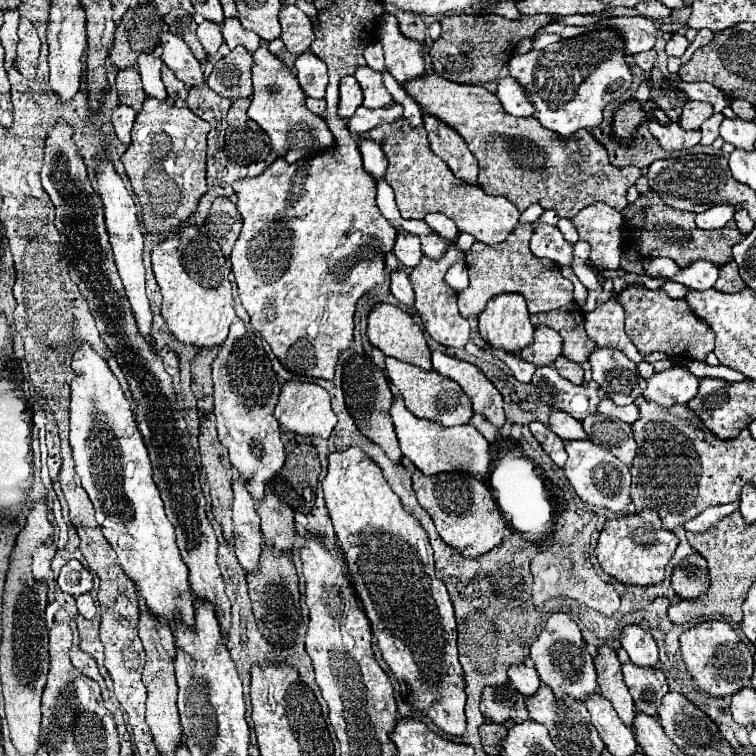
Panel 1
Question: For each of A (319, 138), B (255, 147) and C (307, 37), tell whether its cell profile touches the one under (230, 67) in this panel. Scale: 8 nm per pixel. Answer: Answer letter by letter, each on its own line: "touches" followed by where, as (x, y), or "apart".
A: touches (250, 74)
B: touches (242, 97)
C: apart

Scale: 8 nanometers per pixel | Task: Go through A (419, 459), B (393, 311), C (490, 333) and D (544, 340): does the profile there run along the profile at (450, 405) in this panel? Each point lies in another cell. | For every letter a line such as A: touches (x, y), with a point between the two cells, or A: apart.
A: touches (425, 418)
B: touches (409, 363)
C: apart
D: apart

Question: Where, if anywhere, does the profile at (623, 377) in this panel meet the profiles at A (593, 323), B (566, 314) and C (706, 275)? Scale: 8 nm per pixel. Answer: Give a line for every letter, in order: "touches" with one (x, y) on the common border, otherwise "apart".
A: touches (621, 351)
B: touches (589, 355)
C: apart

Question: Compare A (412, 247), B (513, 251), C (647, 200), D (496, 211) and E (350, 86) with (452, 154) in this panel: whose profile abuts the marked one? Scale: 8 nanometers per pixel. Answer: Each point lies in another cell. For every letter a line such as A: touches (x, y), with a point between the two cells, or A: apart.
A: apart
B: apart
C: apart
D: touches (443, 160)
E: apart

